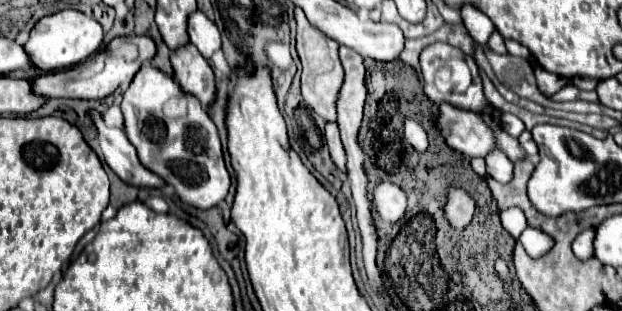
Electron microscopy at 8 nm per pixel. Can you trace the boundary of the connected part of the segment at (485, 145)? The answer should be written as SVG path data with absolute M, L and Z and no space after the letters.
M444 103L438 115L438 129L446 143L466 157L486 157L496 151L496 135L478 113L462 111Z

